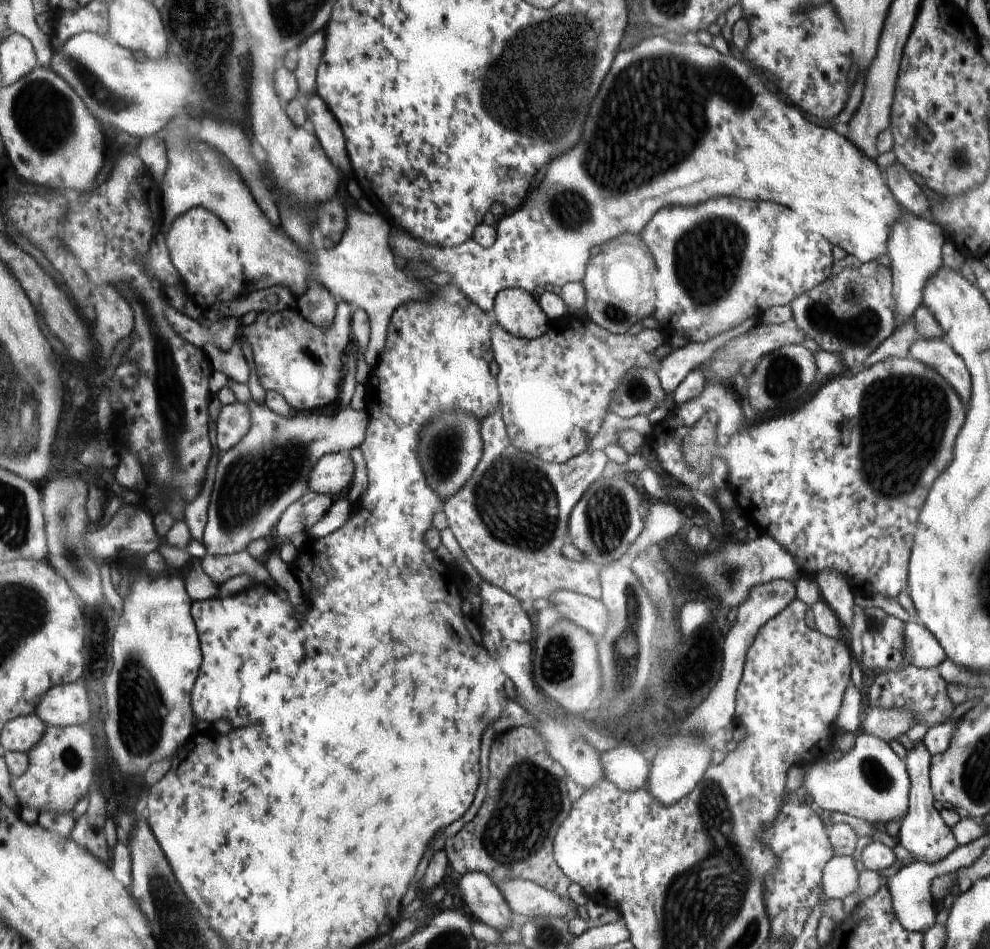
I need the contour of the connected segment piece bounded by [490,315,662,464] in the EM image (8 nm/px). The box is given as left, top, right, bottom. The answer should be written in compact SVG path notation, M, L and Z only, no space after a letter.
M562 316L549 319L549 329L536 340L527 340L511 335L500 325L490 326L490 342L499 366L498 390L501 391L502 418L508 425L509 441L518 450L533 454L544 462L562 464L582 454L600 430L614 390L622 384L622 378L632 368L648 368L658 374L662 360L654 361L654 351L646 352L629 332L625 335L612 333L588 318Z

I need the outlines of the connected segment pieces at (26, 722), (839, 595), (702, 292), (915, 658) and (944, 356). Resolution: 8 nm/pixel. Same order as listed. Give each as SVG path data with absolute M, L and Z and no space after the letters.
M34 713L21 716L9 722L2 734L1 744L6 751L30 753L46 734L48 725Z
M834 568L822 570L820 576L817 576L814 580L820 589L821 598L832 608L832 612L836 614L836 618L840 622L838 640L849 646L852 642L852 625L855 615L852 611L854 594L850 590L850 586L844 582L840 572L834 570Z
M732 196L710 198L708 202L702 202L698 206L665 207L656 214L638 235L642 238L642 242L646 242L650 254L654 254L652 282L654 282L654 292L656 292L654 300L658 304L656 305L657 312L654 312L652 316L656 318L660 329L670 327L678 334L687 336L690 343L705 343L709 338L714 338L722 332L742 324L748 316L758 316L760 306L762 306L762 310L766 310L766 308L772 308L776 305L789 305L802 294L806 294L808 290L812 290L814 286L822 284L831 275L833 262L835 261L833 258L833 244L826 237L809 229L808 224L802 218L798 218L798 213L788 210L786 206L780 206L777 202L740 200L740 198L732 198Z
M912 619L904 624L904 655L905 664L922 670L937 669L947 659L934 635Z
M921 337L910 346L909 357L936 370L956 390L956 394L962 399L962 404L968 408L972 396L970 373L962 358L945 340Z

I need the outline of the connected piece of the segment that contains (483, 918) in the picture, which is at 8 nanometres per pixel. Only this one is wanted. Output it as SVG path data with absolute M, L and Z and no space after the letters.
M469 872L463 874L457 883L458 901L467 904L478 921L484 922L498 932L506 932L517 927L504 896L498 892L496 884L487 874Z

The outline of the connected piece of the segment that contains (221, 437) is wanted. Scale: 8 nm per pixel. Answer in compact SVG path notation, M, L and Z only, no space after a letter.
M235 402L223 406L217 420L216 446L222 452L234 449L252 426L250 408L246 403Z

